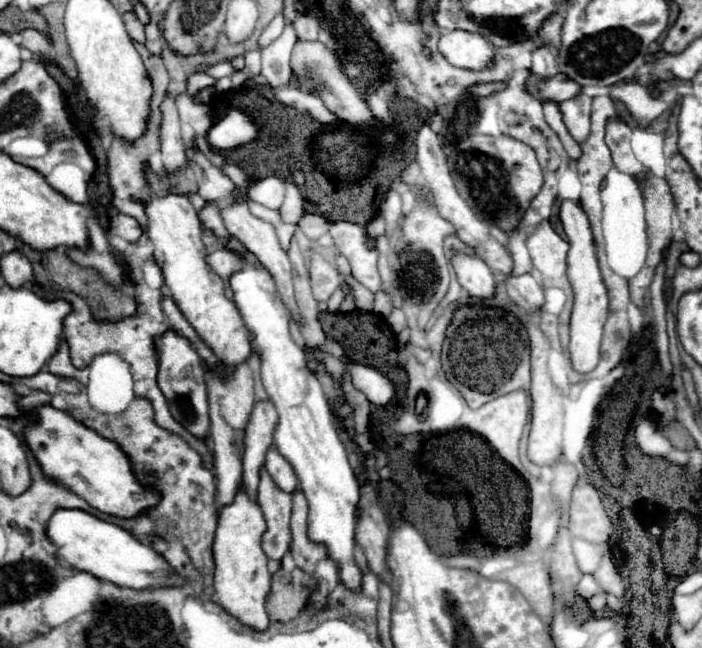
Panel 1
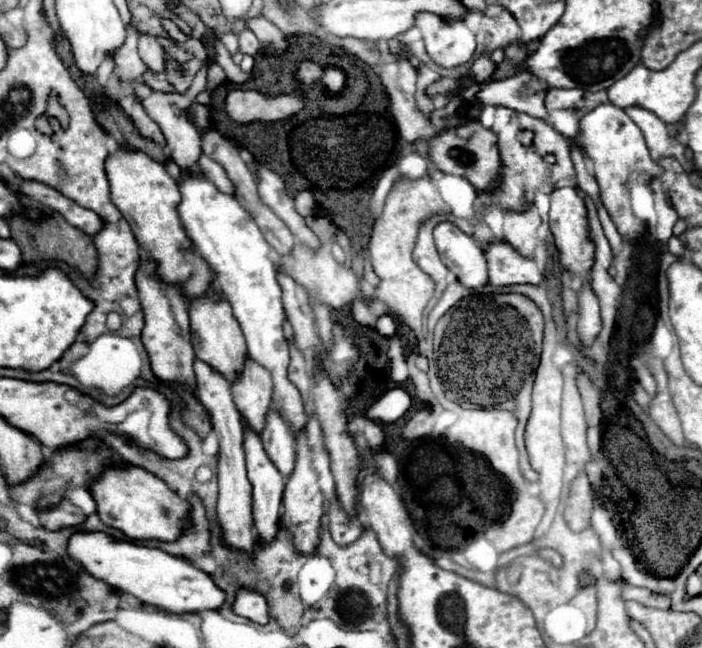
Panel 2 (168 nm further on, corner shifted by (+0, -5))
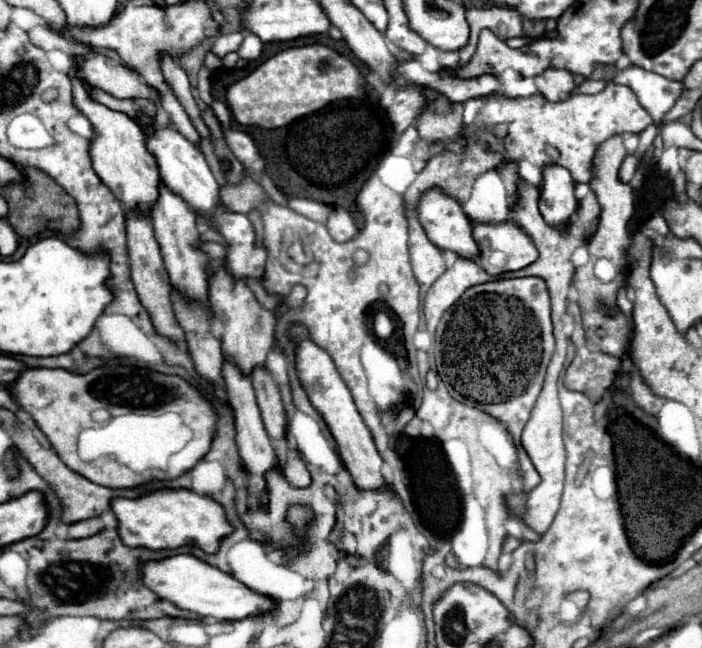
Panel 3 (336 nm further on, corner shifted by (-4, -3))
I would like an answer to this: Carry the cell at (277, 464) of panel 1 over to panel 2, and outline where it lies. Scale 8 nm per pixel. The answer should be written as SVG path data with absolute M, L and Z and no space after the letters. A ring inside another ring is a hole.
M271 407L265 415L265 427L259 433L263 447L275 467L287 477L291 475L291 467L295 465L295 435L289 423L281 417L281 413Z

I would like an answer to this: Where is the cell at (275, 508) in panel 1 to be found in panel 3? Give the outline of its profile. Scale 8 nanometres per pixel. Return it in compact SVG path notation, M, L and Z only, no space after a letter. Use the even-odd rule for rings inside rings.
M227 363L223 365L223 377L225 377L225 383L227 383L227 397L229 397L229 405L233 409L233 415L235 415L235 431L237 431L237 449L239 449L239 455L241 455L241 461L247 469L247 475L249 475L249 495L253 495L259 505L263 509L267 509L269 505L269 493L267 493L267 473L271 469L275 469L279 463L277 463L277 455L275 455L275 449L271 445L271 439L263 427L263 421L261 421L261 411L257 407L257 401L255 401L255 389L251 385L251 379L241 375L241 371Z

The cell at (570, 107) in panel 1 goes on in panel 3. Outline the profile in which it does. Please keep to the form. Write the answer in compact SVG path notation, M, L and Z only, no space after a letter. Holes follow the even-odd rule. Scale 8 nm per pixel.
M547 69L539 77L535 77L535 85L547 101L563 101L575 91L575 81L569 71L561 69Z

